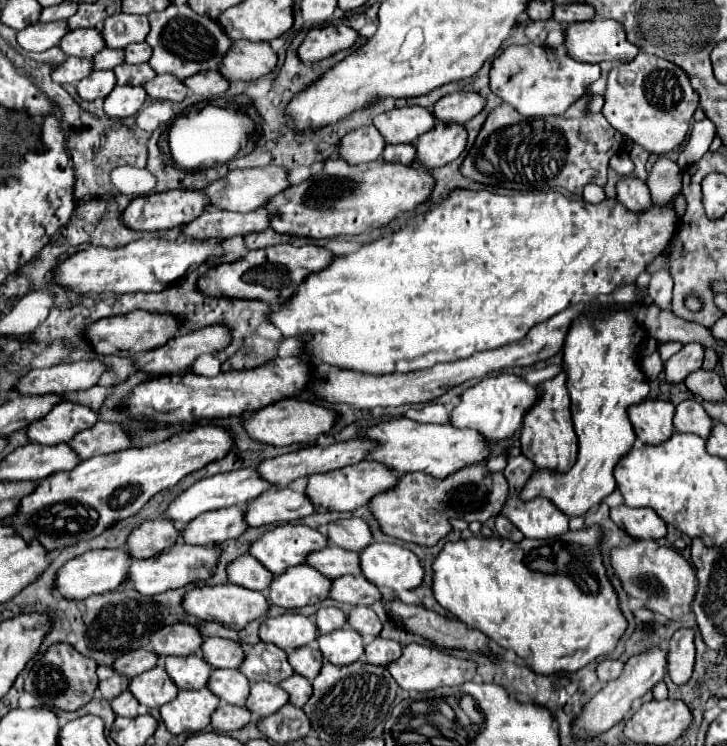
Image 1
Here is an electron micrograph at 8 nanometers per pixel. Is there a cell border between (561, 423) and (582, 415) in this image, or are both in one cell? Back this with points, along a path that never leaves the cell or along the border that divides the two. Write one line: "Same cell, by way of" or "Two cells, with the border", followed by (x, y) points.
Two cells, with the border (576, 460), (578, 455), (578, 437), (574, 430), (572, 411), (570, 408), (570, 395), (568, 394), (568, 389), (566, 386), (566, 379)

